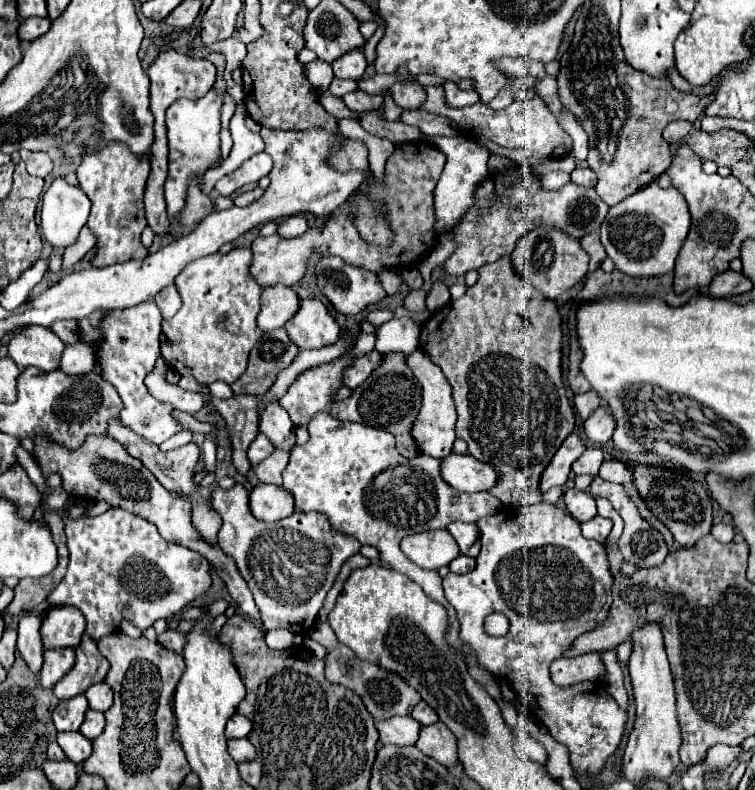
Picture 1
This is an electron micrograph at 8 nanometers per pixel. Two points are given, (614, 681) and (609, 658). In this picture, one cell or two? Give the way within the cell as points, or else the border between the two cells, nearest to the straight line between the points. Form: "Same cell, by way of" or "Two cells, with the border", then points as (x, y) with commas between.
Same cell, by way of (615, 670)

